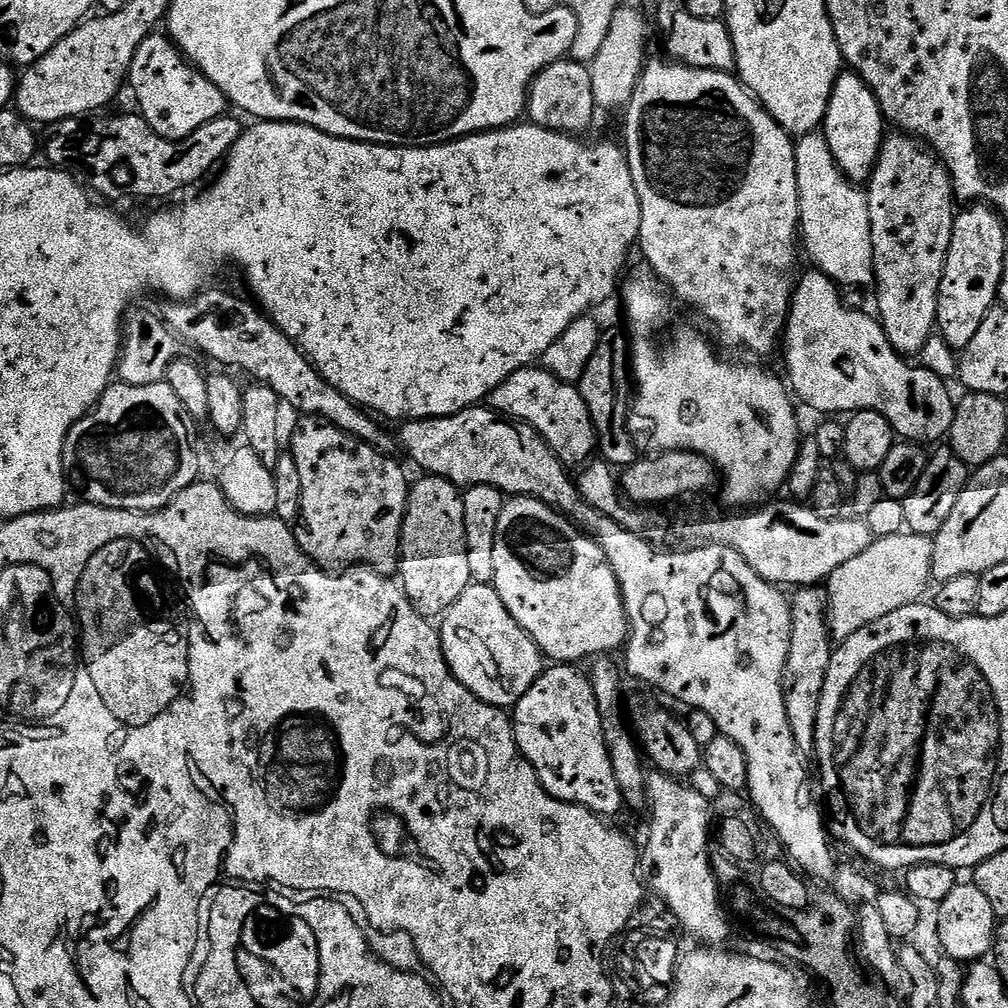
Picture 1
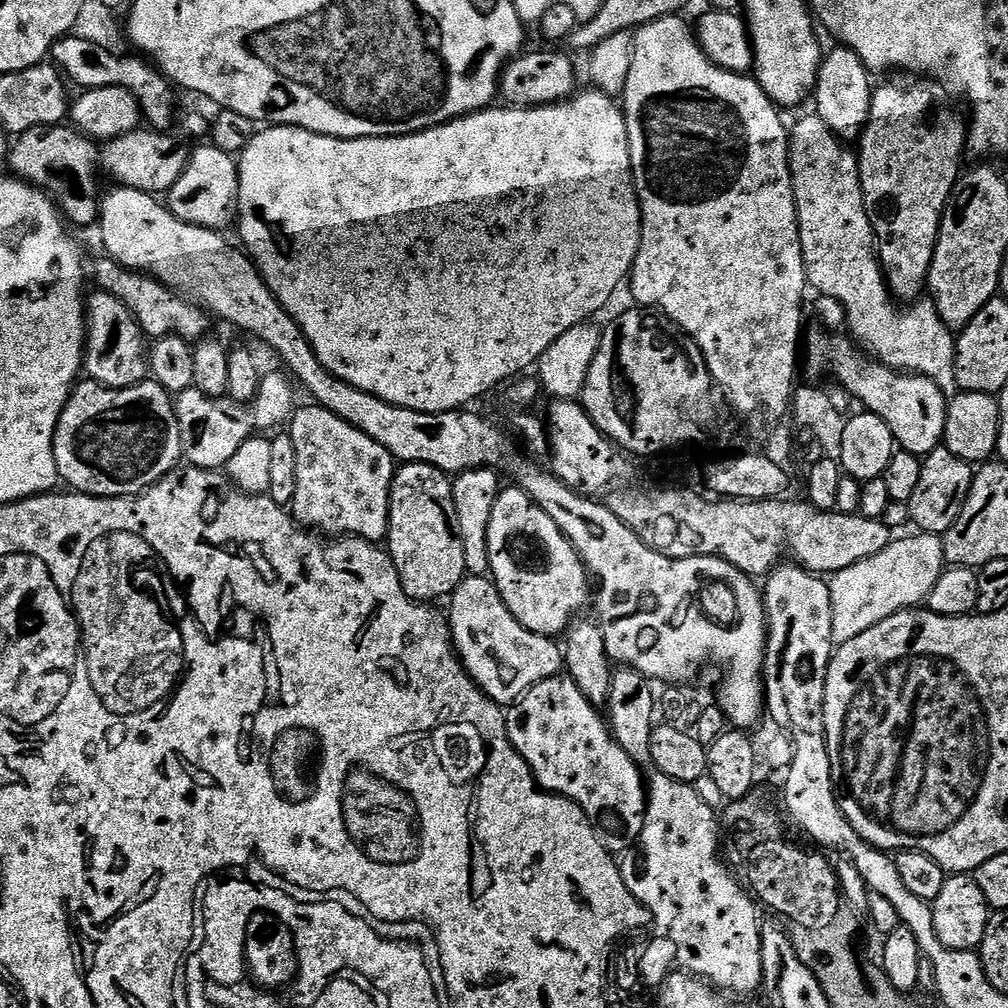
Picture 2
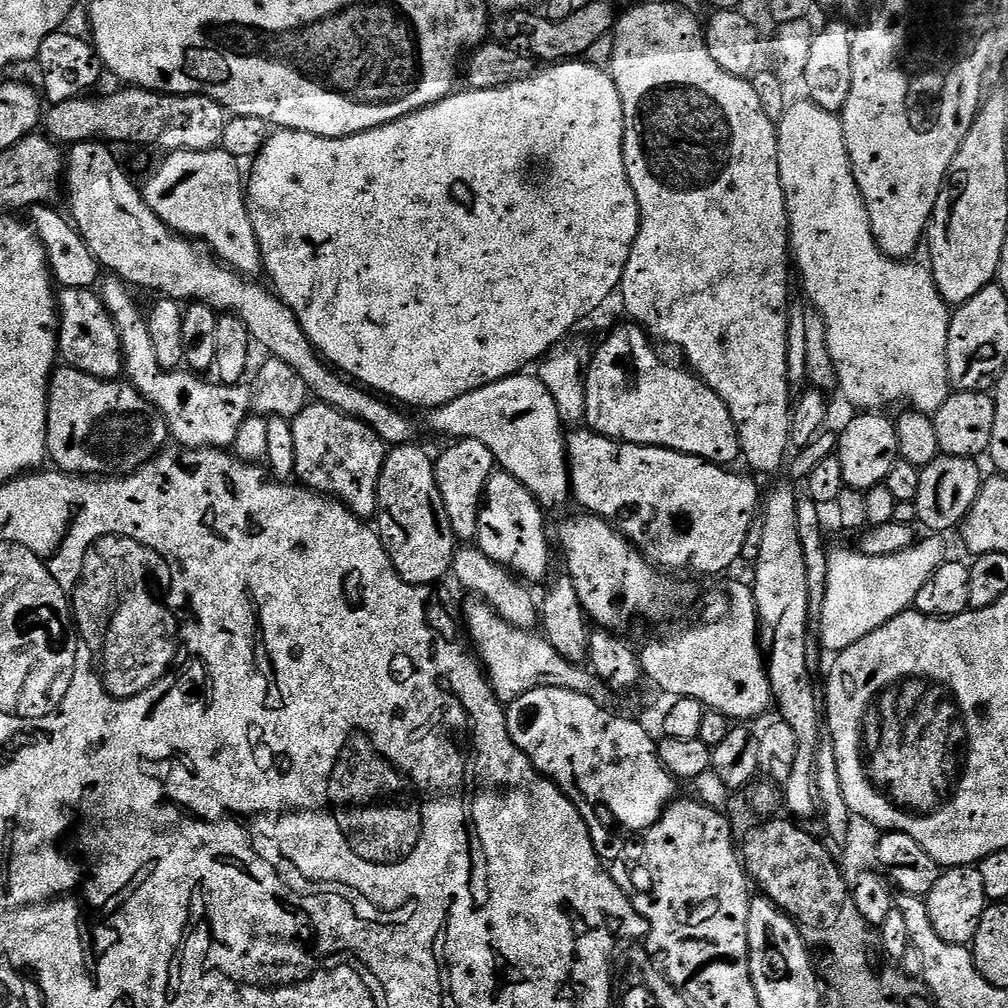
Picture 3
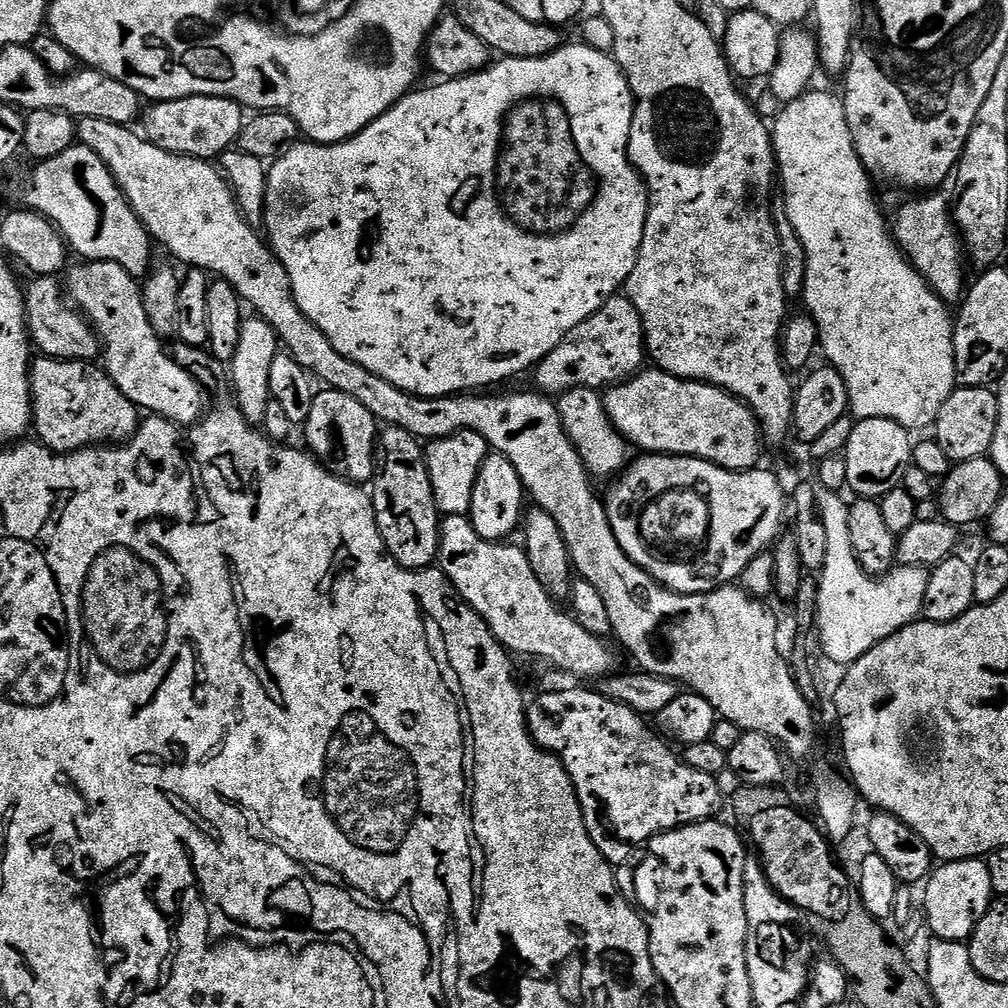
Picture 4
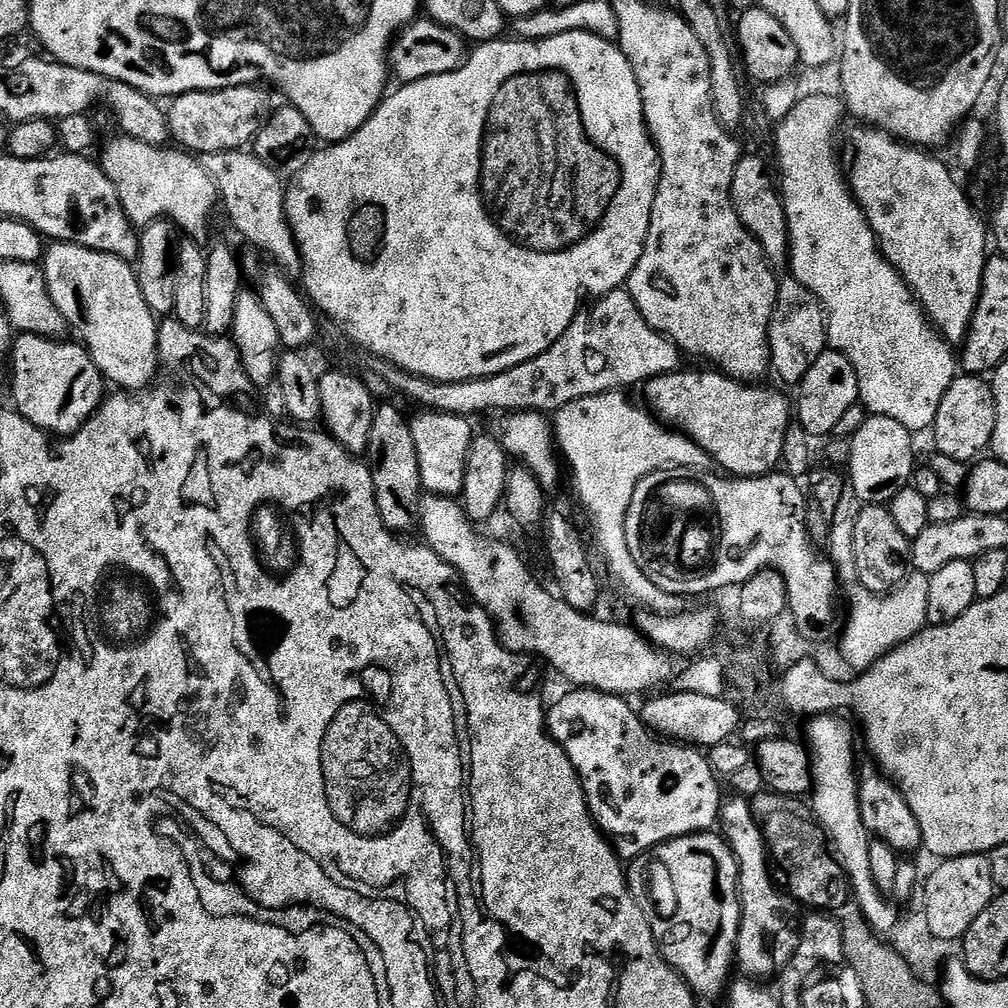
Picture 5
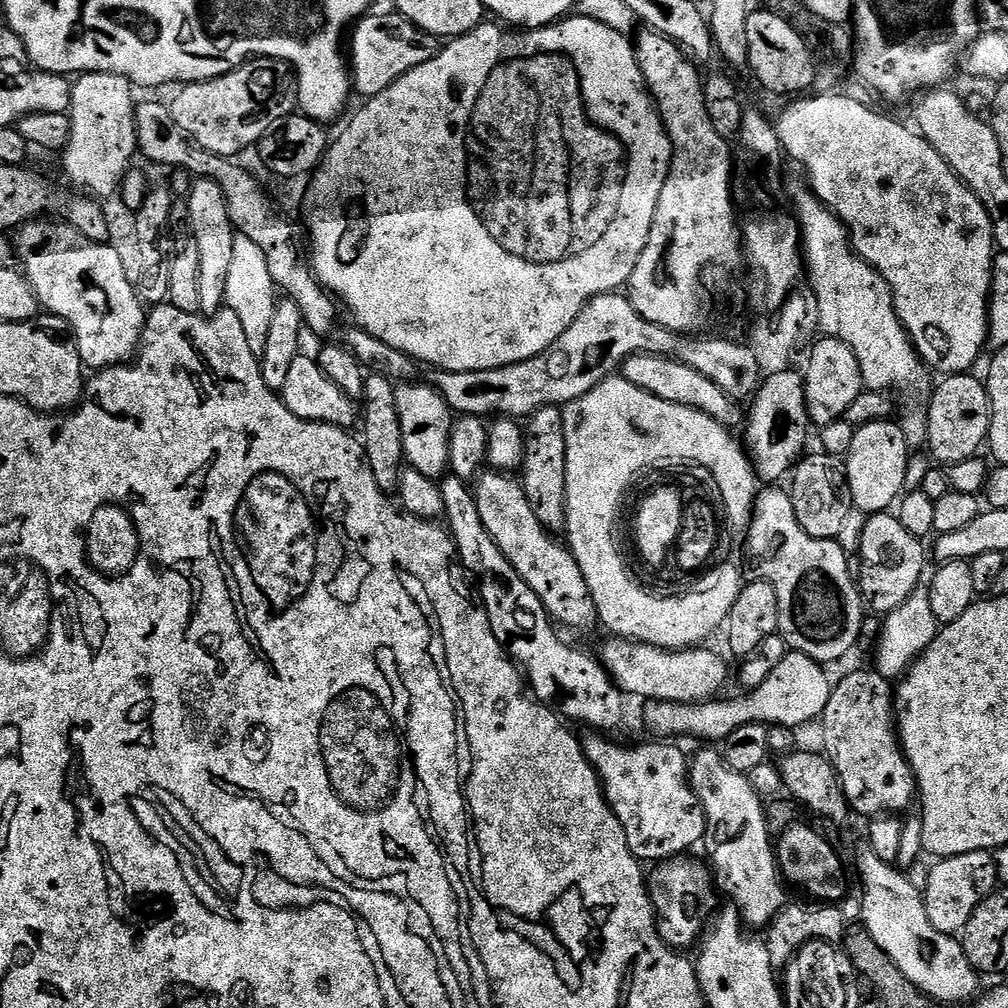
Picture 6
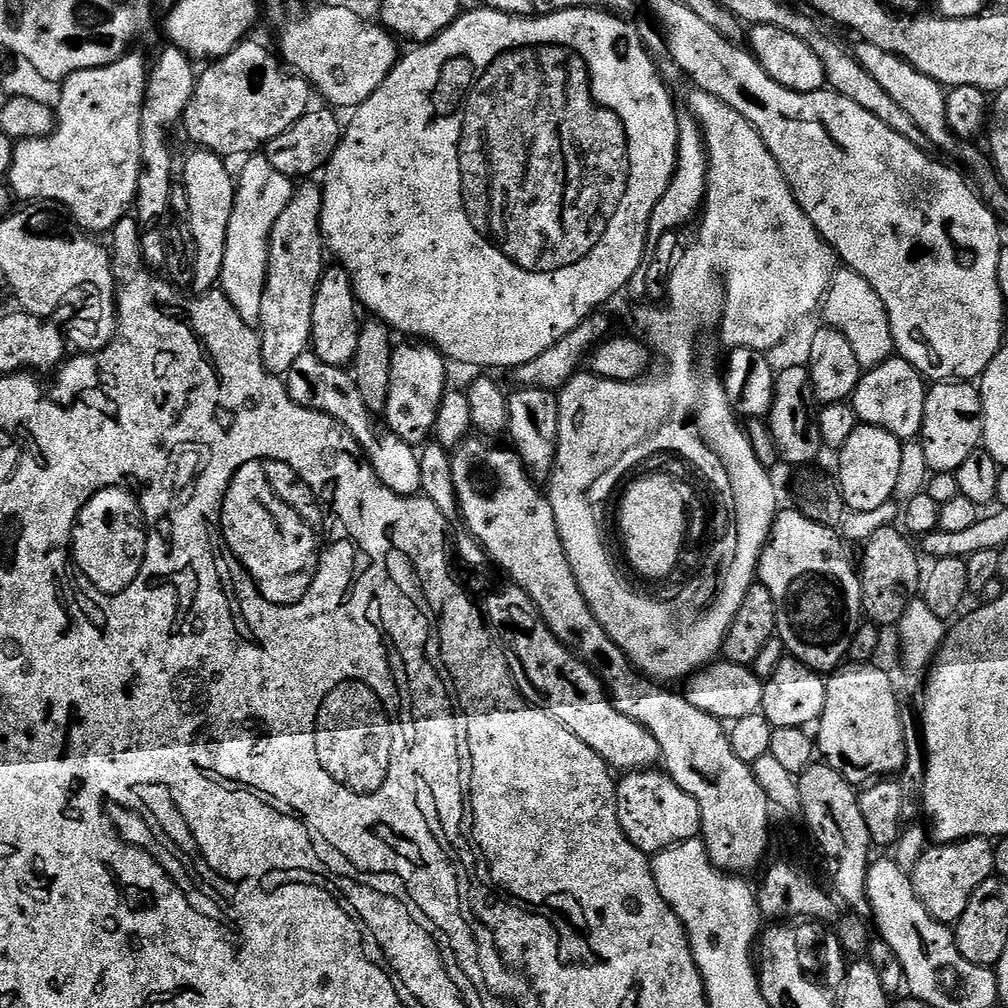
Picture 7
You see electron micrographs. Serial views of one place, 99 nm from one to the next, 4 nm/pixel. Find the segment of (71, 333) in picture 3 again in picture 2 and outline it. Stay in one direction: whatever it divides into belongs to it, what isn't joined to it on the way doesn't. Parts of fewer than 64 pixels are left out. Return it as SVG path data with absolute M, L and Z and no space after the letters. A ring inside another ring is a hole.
M96 290L86 300L86 335L84 338L84 366L83 371L87 379L98 382L107 388L129 388L135 384L143 384L150 372L150 356L146 351L146 337L138 326L134 314L126 310L126 306L114 294Z

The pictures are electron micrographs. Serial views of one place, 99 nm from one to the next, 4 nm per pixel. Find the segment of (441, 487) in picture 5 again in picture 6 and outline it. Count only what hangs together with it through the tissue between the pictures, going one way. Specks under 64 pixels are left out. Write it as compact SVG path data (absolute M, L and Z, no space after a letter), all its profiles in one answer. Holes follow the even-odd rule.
M405 382L396 389L398 426L402 426L402 450L407 467L427 480L439 481L449 471L450 434L454 413L435 387Z

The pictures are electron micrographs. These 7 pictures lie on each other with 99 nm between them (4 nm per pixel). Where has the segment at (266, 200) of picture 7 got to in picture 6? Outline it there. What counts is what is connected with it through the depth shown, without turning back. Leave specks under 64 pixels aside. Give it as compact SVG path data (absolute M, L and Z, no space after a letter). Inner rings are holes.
M237 235L234 242L234 254L230 257L230 275L226 278L226 298L224 299L226 307L234 310L238 314L238 322L242 324L242 331L246 336L246 342L250 344L250 350L257 354L264 351L266 347L266 338L269 337L271 319L274 318L276 306L278 303L278 289L274 278L270 278L270 266L266 266L266 254L250 242L250 238Z

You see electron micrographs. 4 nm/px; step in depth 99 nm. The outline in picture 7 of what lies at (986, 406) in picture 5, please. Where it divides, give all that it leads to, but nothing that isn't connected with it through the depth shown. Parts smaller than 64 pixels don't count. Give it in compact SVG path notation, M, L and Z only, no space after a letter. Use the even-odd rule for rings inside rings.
M936 382L928 388L928 397L924 407L924 425L920 427L919 439L926 450L926 462L933 473L957 472L981 447L984 438L984 407L980 401L980 389L972 382Z

